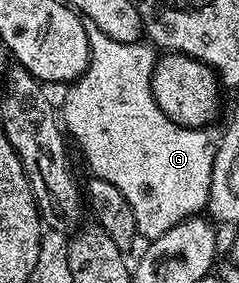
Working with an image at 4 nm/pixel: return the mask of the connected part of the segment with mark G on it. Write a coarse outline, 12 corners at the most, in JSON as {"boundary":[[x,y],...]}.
{"boundary":[[84,19],[61,123],[150,241],[206,208],[217,139],[157,105],[146,42]]}

